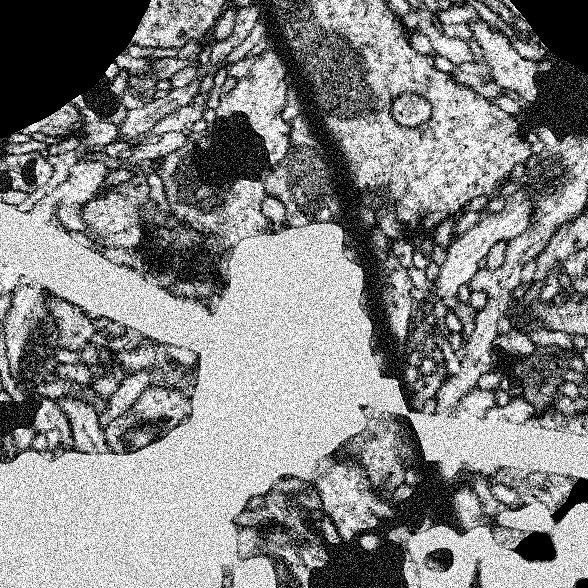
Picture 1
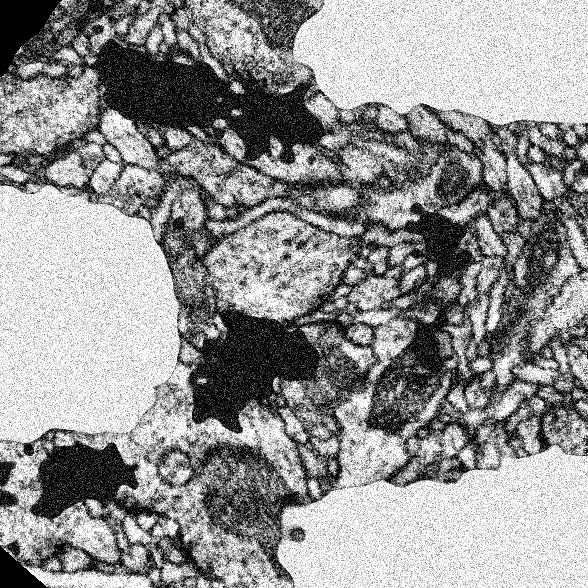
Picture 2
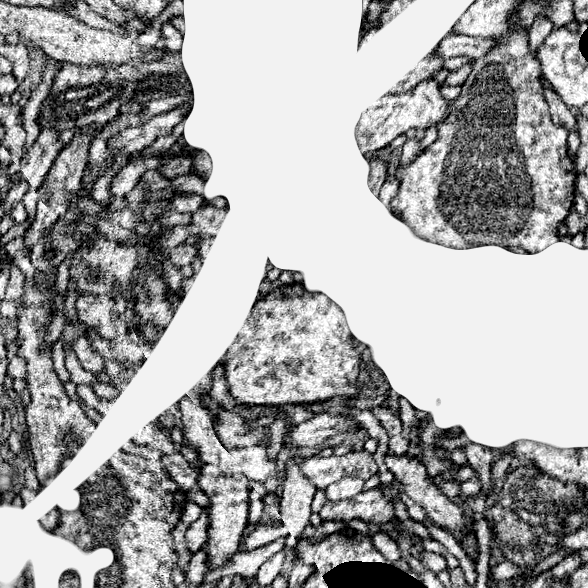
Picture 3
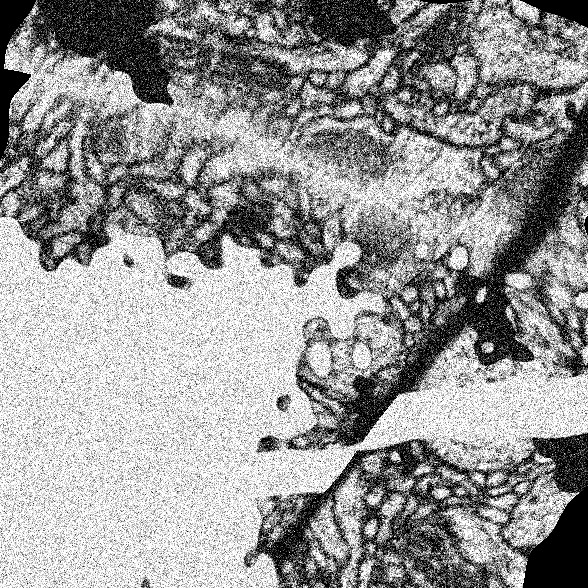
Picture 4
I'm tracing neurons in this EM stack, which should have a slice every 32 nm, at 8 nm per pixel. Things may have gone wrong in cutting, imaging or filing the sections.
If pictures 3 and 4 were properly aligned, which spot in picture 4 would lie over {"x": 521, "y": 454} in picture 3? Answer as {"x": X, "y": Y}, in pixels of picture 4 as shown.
{"x": 434, "y": 516}

